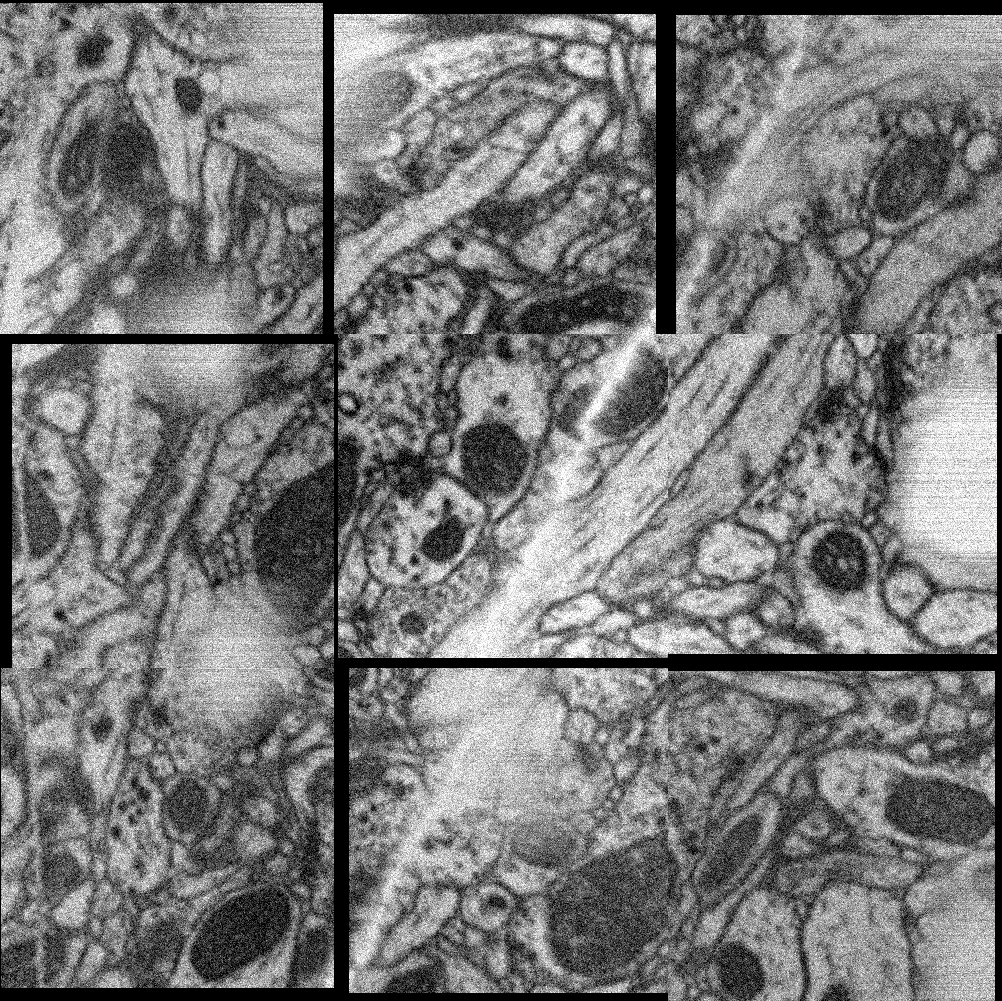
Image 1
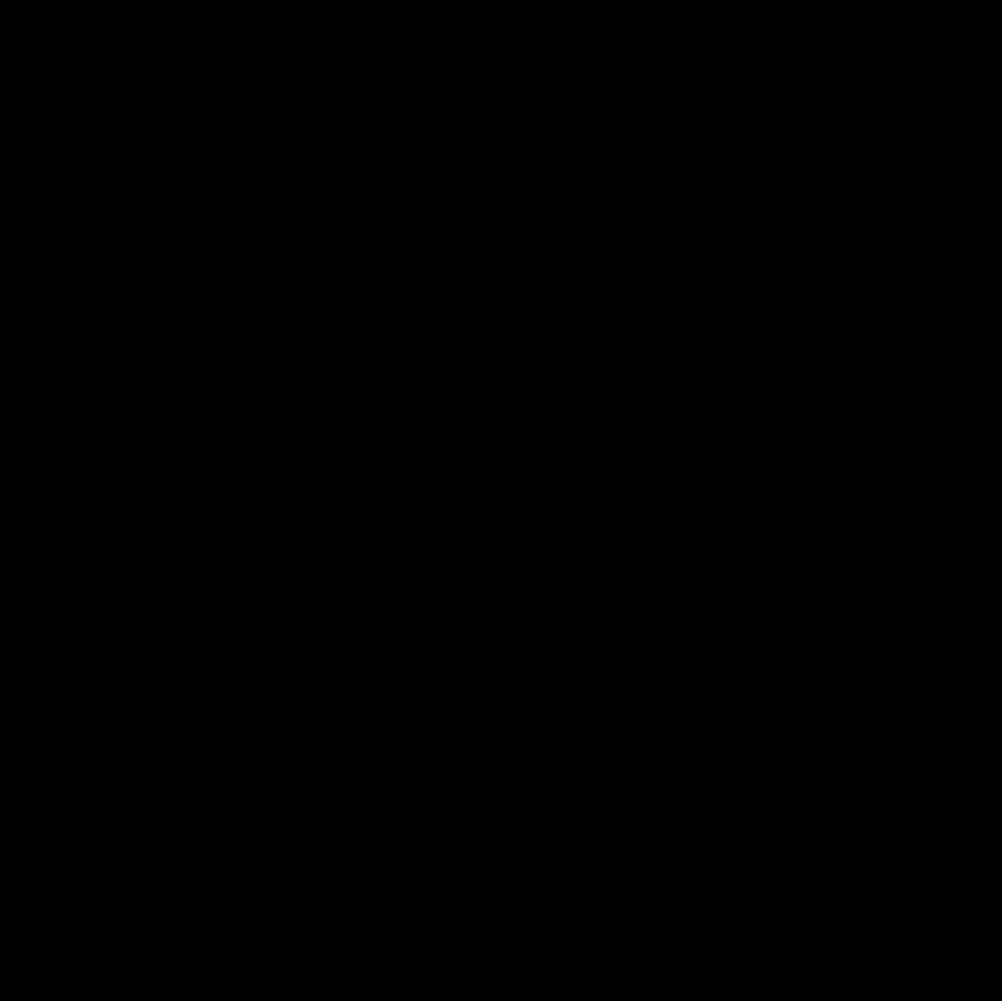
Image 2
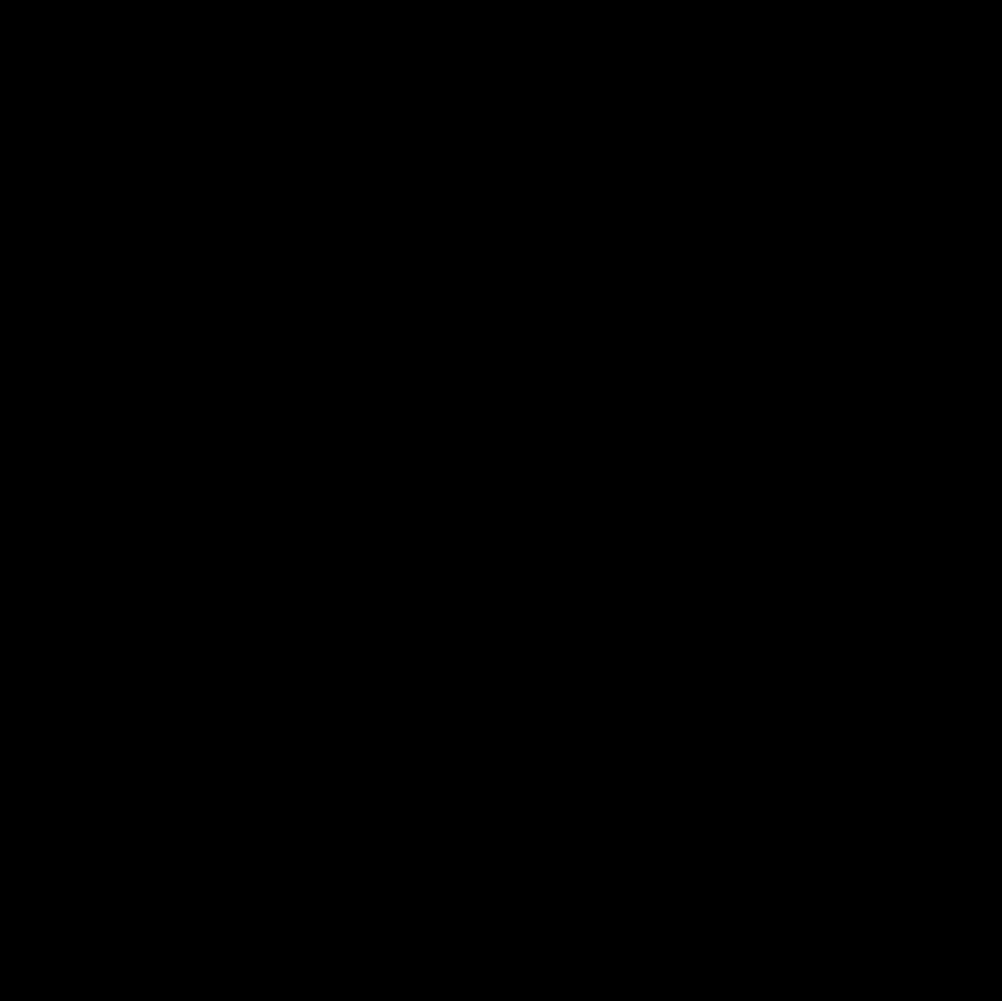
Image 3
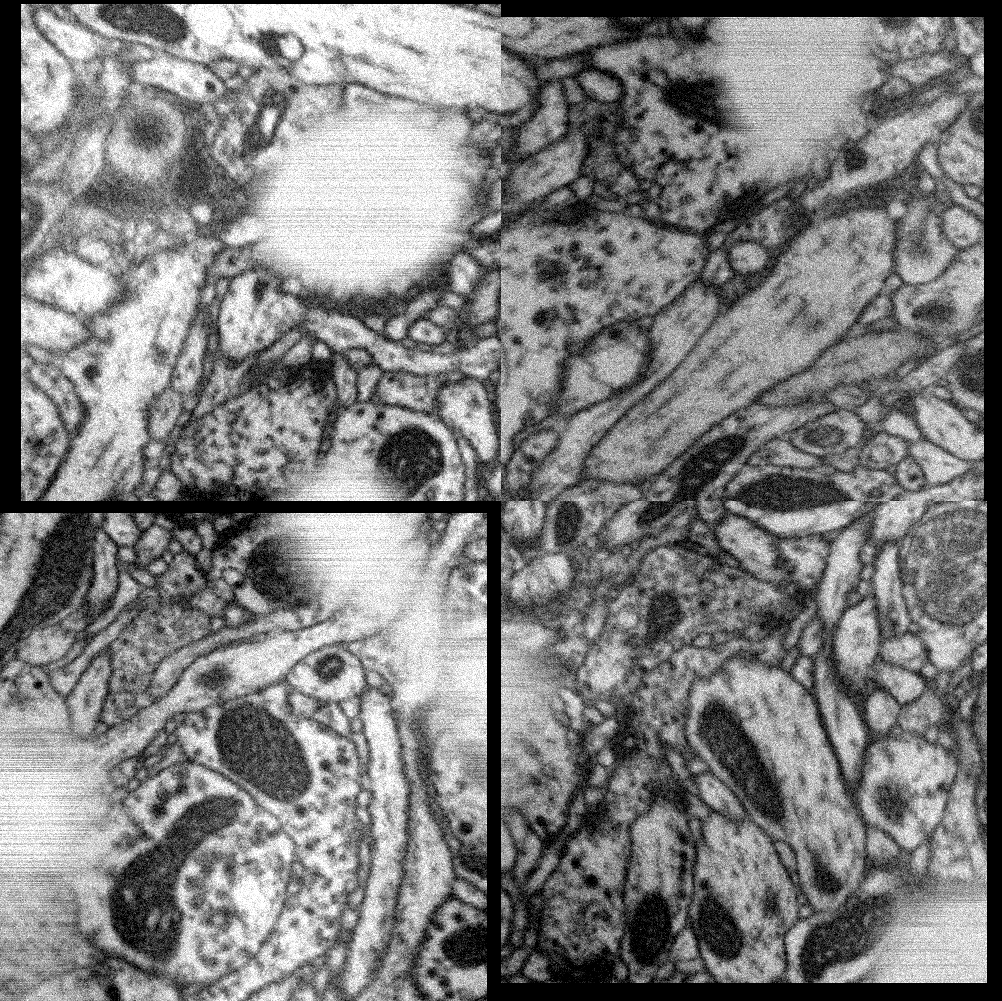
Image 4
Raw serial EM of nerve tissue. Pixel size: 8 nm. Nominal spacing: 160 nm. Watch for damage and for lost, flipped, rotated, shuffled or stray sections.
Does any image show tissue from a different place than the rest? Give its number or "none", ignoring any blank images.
none

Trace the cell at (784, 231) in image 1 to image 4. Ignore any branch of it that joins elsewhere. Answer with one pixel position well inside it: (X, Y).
(744, 257)

